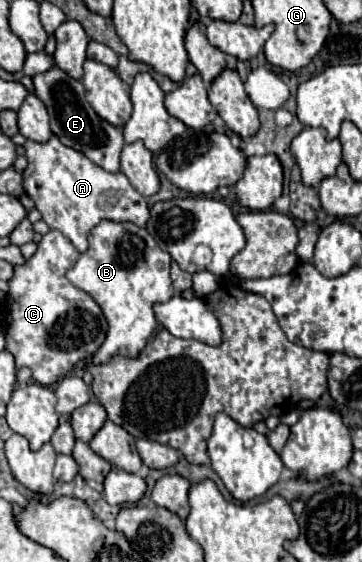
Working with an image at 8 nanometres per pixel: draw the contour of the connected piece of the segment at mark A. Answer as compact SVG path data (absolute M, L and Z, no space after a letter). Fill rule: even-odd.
M52 137L46 143L26 141L24 149L28 157L28 167L22 173L26 195L34 201L48 227L66 235L80 253L88 249L90 229L102 219L132 221L140 227L146 225L150 217L148 205L124 173L108 173L100 169L82 153L62 145L58 137Z

